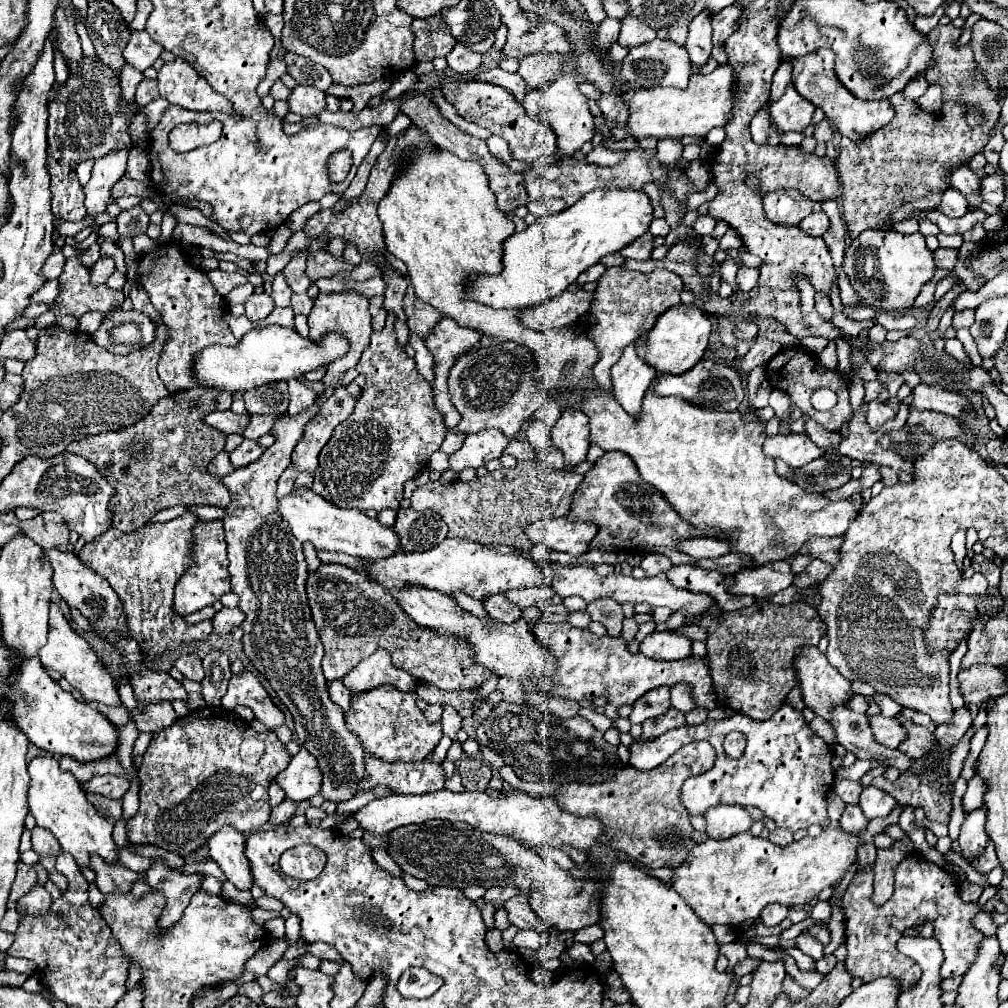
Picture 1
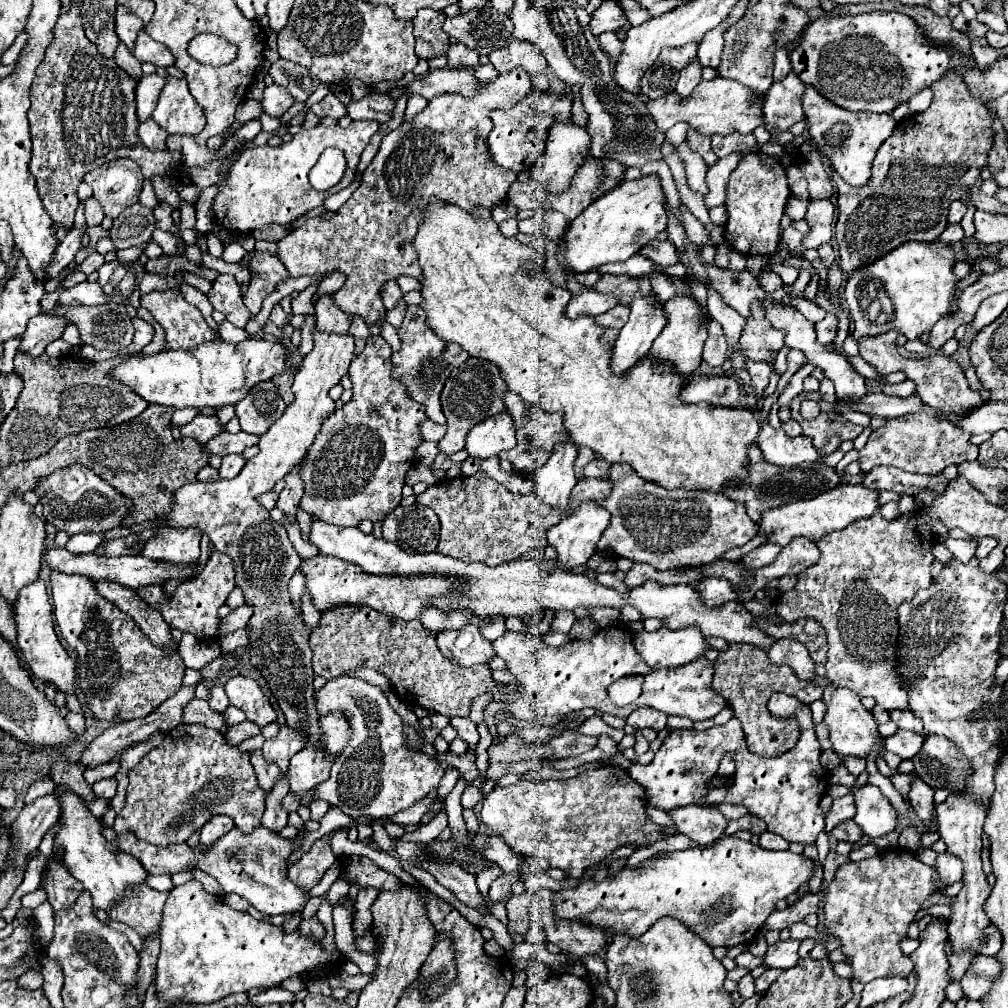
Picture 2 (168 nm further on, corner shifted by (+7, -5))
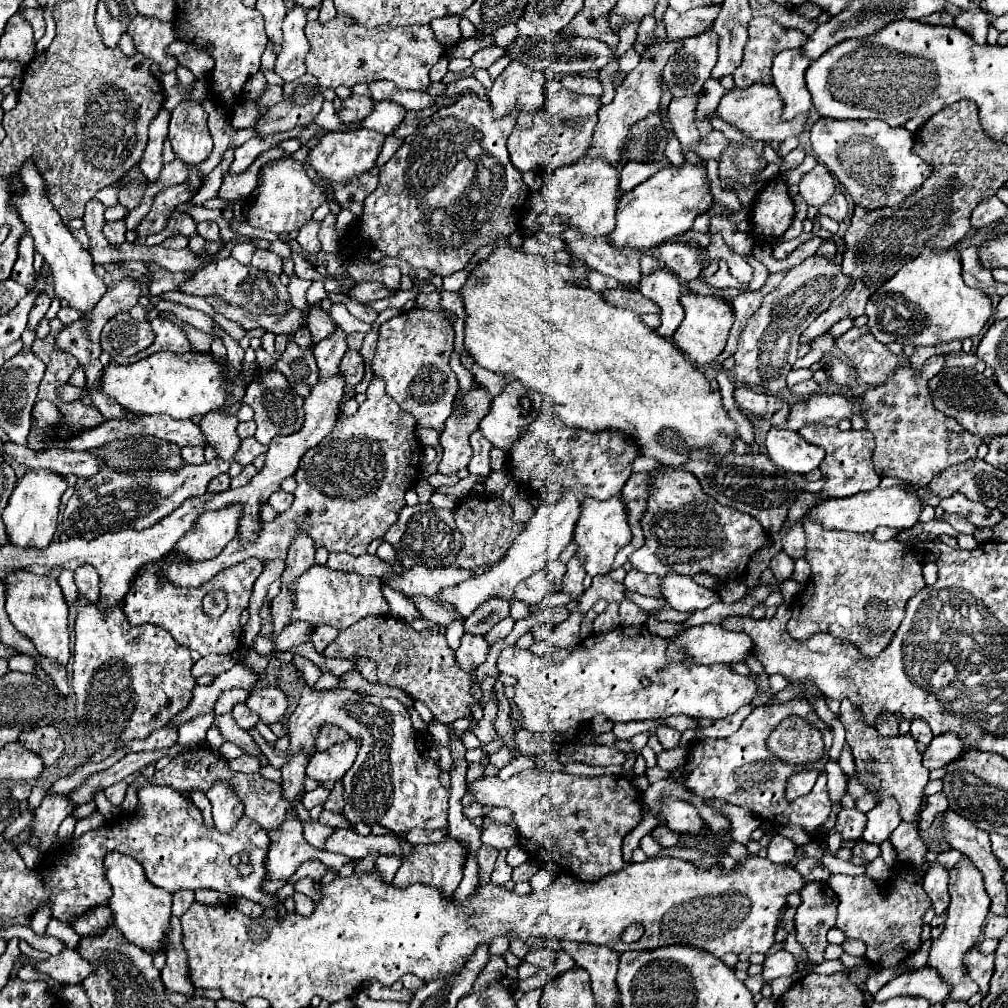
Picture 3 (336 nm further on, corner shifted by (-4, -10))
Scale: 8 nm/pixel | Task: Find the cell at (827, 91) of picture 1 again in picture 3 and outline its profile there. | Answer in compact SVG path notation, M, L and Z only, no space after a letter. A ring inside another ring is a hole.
M819 119L811 127L813 155L823 163L849 191L855 205L869 211L883 209L887 205L897 205L903 197L915 193L925 177L931 177L933 167L923 163L919 155L913 153L913 133L905 127L889 127L879 119L867 121L833 121Z

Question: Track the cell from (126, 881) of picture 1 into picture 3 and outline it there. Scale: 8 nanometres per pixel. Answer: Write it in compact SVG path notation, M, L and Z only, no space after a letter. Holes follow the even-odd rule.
M171 917L171 931L165 939L167 949L167 965L161 971L161 979L165 987L173 993L181 993L185 997L195 995L195 985L191 985L189 979L189 965L187 965L187 953L183 945L179 945L179 931L181 931L181 921L177 917Z

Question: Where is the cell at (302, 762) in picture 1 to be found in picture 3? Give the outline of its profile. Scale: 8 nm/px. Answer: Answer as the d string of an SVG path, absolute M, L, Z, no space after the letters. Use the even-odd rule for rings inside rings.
M349 739L343 743L335 743L325 751L317 751L307 765L307 777L315 781L339 781L355 763L359 751L359 741Z

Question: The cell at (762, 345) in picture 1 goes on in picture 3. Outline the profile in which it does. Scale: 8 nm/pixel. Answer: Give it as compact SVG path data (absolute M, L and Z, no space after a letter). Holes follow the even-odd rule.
M817 255L807 257L801 265L787 271L777 289L763 297L761 307L751 315L741 331L739 349L733 355L735 379L747 385L761 385L769 393L781 395L787 389L785 377L797 359L799 335L849 287L849 279L851 277L841 271L841 265Z

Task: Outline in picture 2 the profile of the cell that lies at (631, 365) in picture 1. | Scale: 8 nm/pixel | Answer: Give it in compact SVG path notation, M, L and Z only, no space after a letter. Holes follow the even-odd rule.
M636 292L632 300L632 312L612 350L610 368L612 374L624 376L638 360L642 360L656 336L662 332L666 324L666 314L656 306L656 296L644 296Z

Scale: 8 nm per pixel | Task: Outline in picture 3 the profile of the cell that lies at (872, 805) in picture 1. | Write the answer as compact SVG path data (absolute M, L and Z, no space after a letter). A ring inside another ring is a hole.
M887 797L867 813L867 829L863 833L863 841L881 845L885 839L889 839L889 835L899 823L899 805L895 799Z

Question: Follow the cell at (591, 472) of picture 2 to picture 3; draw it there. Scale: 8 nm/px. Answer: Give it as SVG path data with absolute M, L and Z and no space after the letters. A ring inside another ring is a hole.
M639 457L637 461L635 461L635 465L633 465L633 469L635 471L653 471L653 469L659 469L661 465L659 465L659 461L655 461L655 459L649 459L649 457Z

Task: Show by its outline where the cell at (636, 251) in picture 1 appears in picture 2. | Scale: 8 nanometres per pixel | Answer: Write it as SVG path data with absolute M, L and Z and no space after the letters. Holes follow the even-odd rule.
M652 240L648 242L644 248L640 248L640 254L650 258L656 266L664 268L668 264L676 264L678 262L678 254L672 242L662 242L662 240Z

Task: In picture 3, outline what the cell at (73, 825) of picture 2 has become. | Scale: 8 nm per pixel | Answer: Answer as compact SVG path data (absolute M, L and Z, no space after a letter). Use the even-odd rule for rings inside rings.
M111 851L105 859L105 869L107 869L107 881L113 887L113 897L109 901L109 907L113 911L115 927L121 929L127 941L133 941L147 953L163 953L165 937L171 929L169 919L171 919L173 895L163 889L155 889L155 885L147 881L143 867L129 855Z

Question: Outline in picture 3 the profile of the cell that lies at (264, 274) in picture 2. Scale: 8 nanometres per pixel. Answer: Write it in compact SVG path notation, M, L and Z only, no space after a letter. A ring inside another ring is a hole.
M257 249L253 253L253 259L251 259L251 265L257 267L257 269L263 269L263 271L273 271L277 275L281 275L281 259L271 253L271 251L263 251L263 249Z

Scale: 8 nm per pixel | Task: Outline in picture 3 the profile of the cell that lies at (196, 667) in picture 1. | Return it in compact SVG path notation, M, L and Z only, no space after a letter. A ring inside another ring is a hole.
M81 565L75 569L75 585L83 597L87 597L91 603L99 601L99 575L95 567Z

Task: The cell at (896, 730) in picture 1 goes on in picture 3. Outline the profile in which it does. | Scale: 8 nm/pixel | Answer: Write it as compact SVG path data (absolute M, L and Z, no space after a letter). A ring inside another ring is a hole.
M945 733L941 737L933 737L927 751L923 753L923 765L927 769L945 767L951 761L955 761L955 757L963 757L963 751L965 753L973 751L973 747L963 745L963 741L959 741L959 737L955 737L955 733Z

